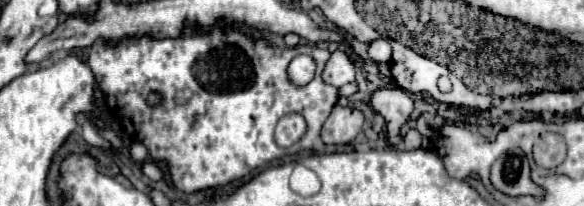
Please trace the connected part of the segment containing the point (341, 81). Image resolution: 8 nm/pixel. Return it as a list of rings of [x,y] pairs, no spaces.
[[[339,47],[337,51],[331,53],[331,57],[329,57],[327,65],[325,65],[323,81],[331,83],[331,85],[337,85],[337,87],[343,87],[345,83],[355,81],[355,77],[353,77],[355,71],[357,71],[357,65],[353,67],[351,57]]]

